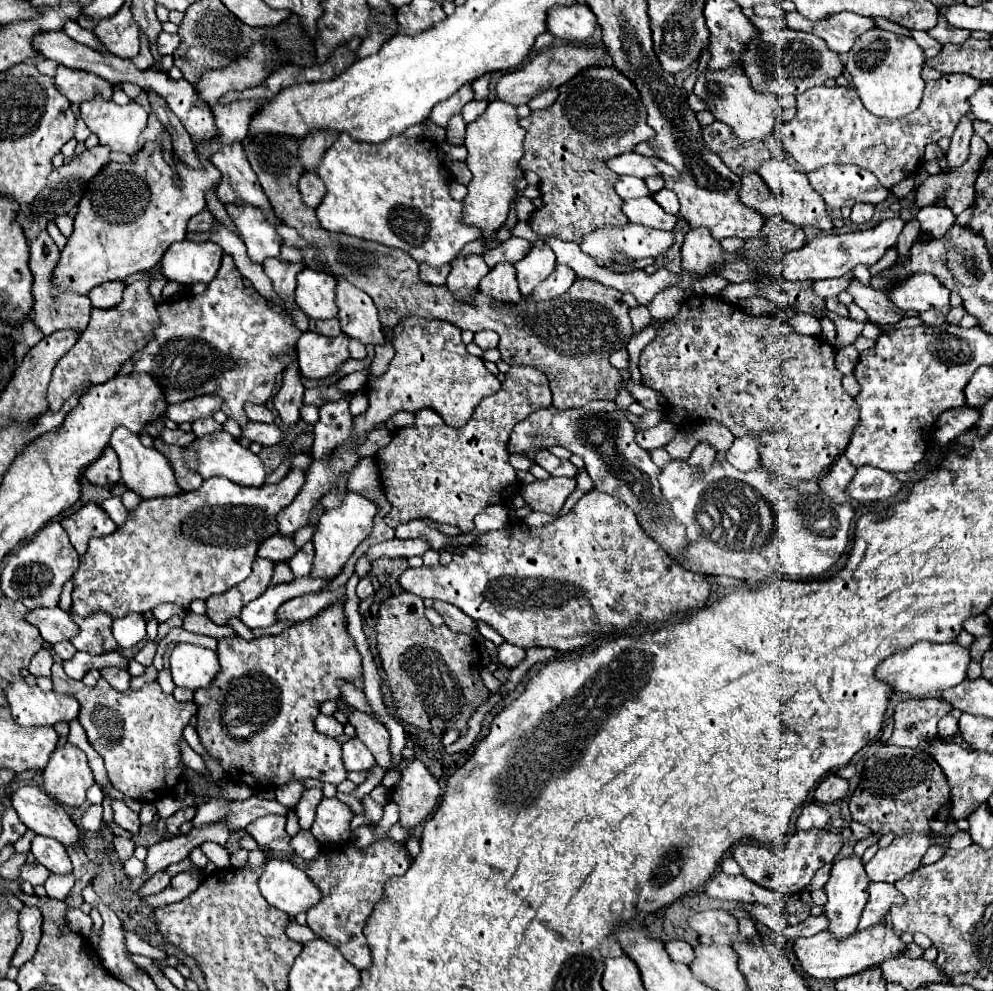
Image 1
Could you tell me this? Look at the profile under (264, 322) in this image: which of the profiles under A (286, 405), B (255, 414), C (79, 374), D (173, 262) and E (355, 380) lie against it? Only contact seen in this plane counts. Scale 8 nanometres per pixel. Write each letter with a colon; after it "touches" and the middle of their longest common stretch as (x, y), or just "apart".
A: touches (287, 365)
B: touches (252, 403)
C: touches (152, 334)
D: touches (217, 271)
E: apart

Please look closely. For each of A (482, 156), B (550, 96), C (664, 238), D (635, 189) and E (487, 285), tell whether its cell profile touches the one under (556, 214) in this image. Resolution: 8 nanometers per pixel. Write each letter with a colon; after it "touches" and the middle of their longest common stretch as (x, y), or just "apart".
A: touches (522, 145)
B: touches (551, 105)
C: touches (602, 227)
D: touches (615, 190)
E: apart

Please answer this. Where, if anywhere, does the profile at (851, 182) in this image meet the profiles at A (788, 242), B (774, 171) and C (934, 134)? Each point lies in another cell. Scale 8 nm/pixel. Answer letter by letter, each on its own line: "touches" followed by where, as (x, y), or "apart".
A: apart
B: touches (817, 192)
C: touches (854, 164)

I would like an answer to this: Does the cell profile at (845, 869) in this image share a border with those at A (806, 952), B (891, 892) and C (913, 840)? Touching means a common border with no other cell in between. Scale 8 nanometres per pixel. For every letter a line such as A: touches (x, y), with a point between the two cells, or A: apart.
A: touches (836, 936)
B: touches (864, 906)
C: touches (867, 873)

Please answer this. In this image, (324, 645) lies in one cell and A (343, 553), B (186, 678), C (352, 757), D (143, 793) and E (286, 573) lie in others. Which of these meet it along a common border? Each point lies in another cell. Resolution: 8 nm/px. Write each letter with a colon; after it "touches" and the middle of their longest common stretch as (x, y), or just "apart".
A: apart
B: touches (214, 676)
C: touches (342, 759)
D: touches (196, 707)
E: apart

